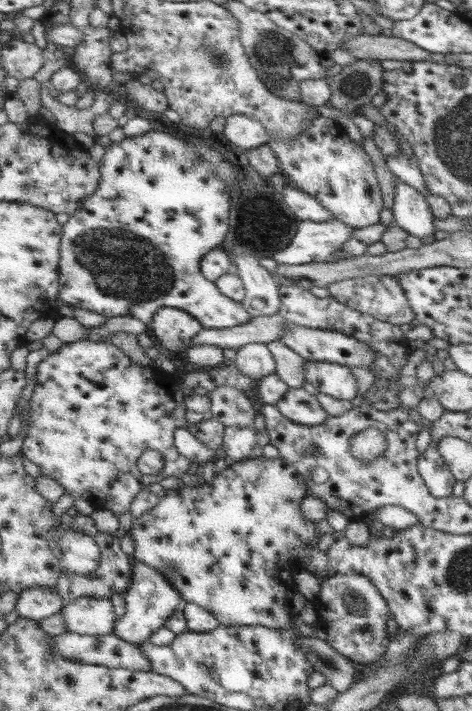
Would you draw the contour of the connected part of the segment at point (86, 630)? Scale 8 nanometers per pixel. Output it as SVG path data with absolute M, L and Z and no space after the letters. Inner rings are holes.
M84 597L69 602L62 615L72 632L90 636L112 635L116 632L119 617L111 598Z

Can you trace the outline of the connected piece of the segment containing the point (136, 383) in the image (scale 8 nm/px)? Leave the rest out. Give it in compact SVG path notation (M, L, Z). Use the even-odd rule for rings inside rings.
M82 339L78 342L64 343L64 346L62 346L58 352L52 353L50 356L46 357L38 366L36 379L37 383L34 395L29 403L31 425L27 430L27 440L24 441L21 452L26 458L41 467L42 476L58 481L62 488L64 488L65 494L72 496L74 500L89 500L96 509L112 510L118 517L125 512L133 512L134 502L137 501L138 496L140 496L147 487L150 487L155 483L160 483L168 477L183 478L189 471L193 470L191 460L178 450L176 433L179 428L187 428L188 430L191 430L210 448L219 449L223 448L225 445L225 432L227 431L227 426L221 420L214 417L214 420L206 420L206 422L203 422L202 420L202 424L188 422L188 418L186 418L186 414L188 414L189 410L187 404L189 403L191 395L186 395L186 388L182 388L182 380L177 378L176 374L168 374L166 371L158 369L157 367L142 366L131 356L128 356L122 348L115 344L102 342L101 340L93 341L92 339ZM146 450L157 450L161 452L165 461L162 472L154 476L148 476L148 474L140 472L140 468L138 468L138 460L144 456Z

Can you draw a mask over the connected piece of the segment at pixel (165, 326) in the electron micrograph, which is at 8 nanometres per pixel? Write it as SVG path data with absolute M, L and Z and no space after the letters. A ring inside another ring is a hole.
M164 307L158 311L151 332L161 344L174 352L187 352L195 336L205 330L205 324L193 313L182 308Z

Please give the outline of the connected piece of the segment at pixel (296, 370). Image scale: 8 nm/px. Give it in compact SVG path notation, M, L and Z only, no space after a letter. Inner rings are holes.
M282 341L269 342L269 349L277 360L277 373L294 388L302 388L309 382L308 361L296 349Z

